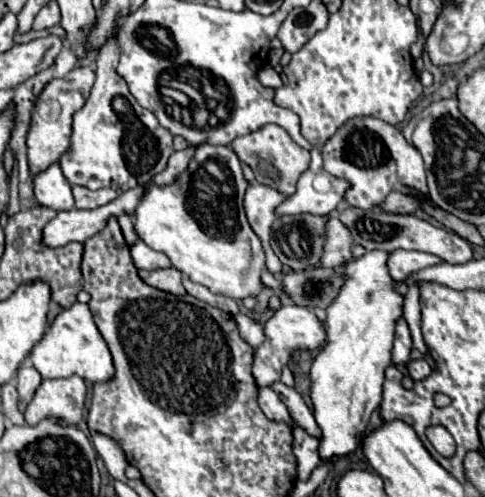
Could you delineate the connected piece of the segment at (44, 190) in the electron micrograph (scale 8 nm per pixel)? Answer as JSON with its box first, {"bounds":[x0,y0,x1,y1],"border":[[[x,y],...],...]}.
{"bounds":[33,164,75,212],"border":[[[57,164],[49,166],[45,172],[41,172],[41,176],[35,176],[33,184],[35,184],[35,198],[39,200],[39,204],[53,208],[57,212],[75,208],[71,184],[67,182]]]}

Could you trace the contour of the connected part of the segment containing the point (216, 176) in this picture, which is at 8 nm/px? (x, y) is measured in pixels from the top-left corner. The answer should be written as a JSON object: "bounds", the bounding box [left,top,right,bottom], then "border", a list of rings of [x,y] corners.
{"bounds":[135,144,265,300],"border":[[[201,144],[197,146],[197,154],[193,156],[189,168],[175,180],[173,186],[147,188],[147,194],[143,196],[143,200],[135,210],[135,232],[147,246],[167,254],[171,264],[179,272],[189,276],[193,282],[203,284],[213,294],[221,294],[233,300],[243,300],[245,296],[257,296],[263,288],[261,272],[265,270],[265,252],[259,236],[249,228],[243,210],[245,188],[247,180],[241,172],[241,162],[237,154],[229,146]]]}

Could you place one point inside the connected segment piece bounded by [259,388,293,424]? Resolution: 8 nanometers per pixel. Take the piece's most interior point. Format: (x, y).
(270, 403)

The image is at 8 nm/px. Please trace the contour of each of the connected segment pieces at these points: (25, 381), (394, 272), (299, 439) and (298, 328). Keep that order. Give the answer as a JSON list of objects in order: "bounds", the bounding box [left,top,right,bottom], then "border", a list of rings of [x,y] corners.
[{"bounds":[21,364,41,412],"border":[[[23,364],[21,366],[21,412],[27,408],[27,404],[31,402],[35,390],[41,384],[41,374],[31,366],[31,364]]]},{"bounds":[389,250,443,292],"border":[[[395,250],[391,252],[389,256],[389,272],[391,272],[391,278],[395,282],[399,282],[401,286],[401,292],[405,290],[405,280],[417,272],[417,270],[423,270],[427,266],[435,266],[435,264],[441,264],[443,260],[435,254],[427,254],[427,252],[419,252],[419,250]]]},{"bounds":[293,428,321,480],"border":[[[293,428],[293,452],[297,456],[297,480],[309,480],[311,472],[321,464],[319,440],[309,440],[301,428]]]},{"bounds":[253,306,327,386],"border":[[[281,306],[265,324],[265,342],[255,348],[253,378],[259,386],[271,386],[279,382],[281,368],[289,362],[293,350],[313,350],[323,348],[327,342],[327,332],[323,322],[303,306]]]}]

